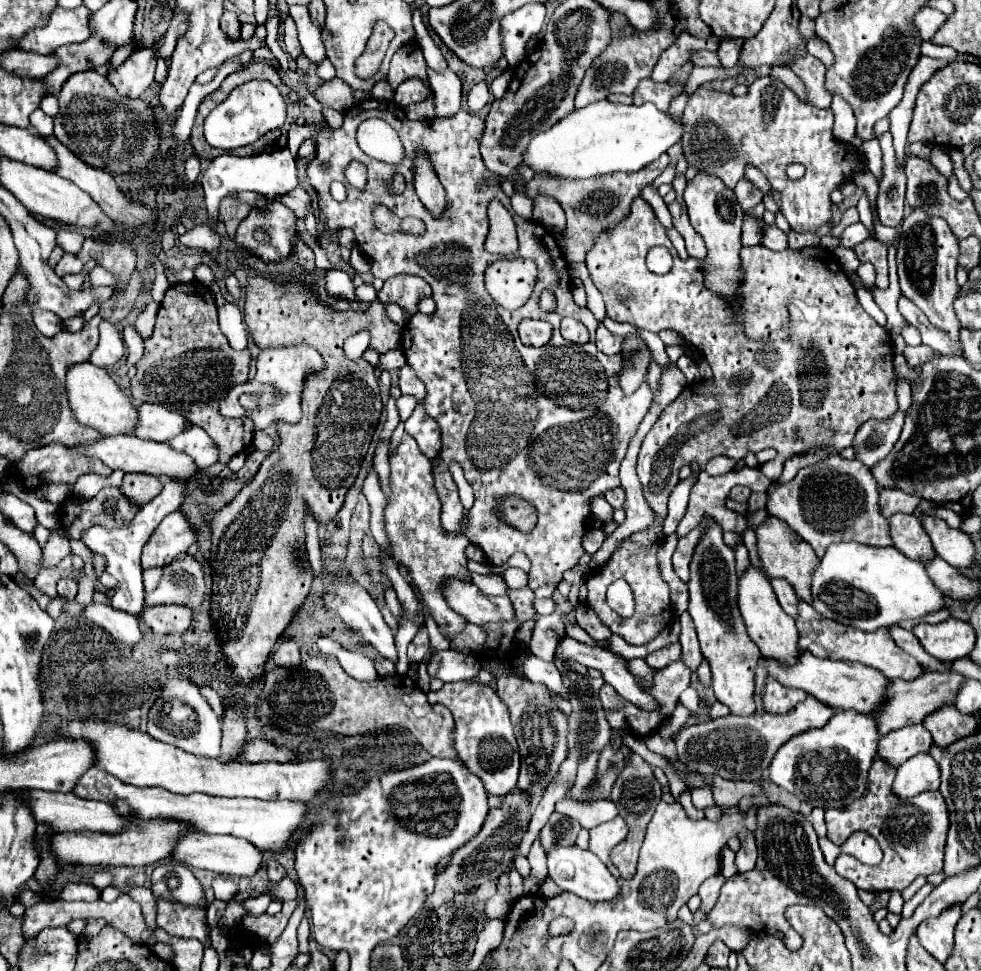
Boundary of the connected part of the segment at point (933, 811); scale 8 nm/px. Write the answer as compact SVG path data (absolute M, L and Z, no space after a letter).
M878 759L872 761L872 769L868 773L868 789L864 797L854 801L842 809L828 809L826 811L826 825L828 825L828 839L836 845L844 845L854 831L866 831L872 835L882 851L884 859L880 865L868 867L856 861L854 857L838 857L836 859L836 873L850 879L858 889L880 893L886 889L904 889L908 887L918 875L928 877L928 873L940 873L944 866L944 852L946 835L948 835L948 809L944 797L938 791L924 791L916 797L902 799L892 793L892 765L884 765Z

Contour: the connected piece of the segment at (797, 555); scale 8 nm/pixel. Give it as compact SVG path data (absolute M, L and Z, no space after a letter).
M768 515L762 525L758 525L756 541L758 541L756 543L758 557L760 557L762 567L768 573L768 577L784 577L794 587L798 597L802 597L804 601L810 601L810 575L818 563L818 557L812 551L812 547L804 539L796 537L796 533L792 533L792 529L788 529L788 525L784 525L784 521L780 521L778 517L772 517L772 515Z

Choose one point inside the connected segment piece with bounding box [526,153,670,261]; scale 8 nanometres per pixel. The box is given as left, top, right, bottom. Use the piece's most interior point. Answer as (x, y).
(592, 206)

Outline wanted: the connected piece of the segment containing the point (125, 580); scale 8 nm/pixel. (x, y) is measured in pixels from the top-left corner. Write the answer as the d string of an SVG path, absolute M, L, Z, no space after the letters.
M168 479L164 481L164 489L158 497L154 497L148 505L144 505L140 509L140 513L132 519L130 527L122 527L122 529L104 529L104 527L92 527L82 535L82 541L86 543L88 549L92 549L94 553L100 553L106 557L106 571L110 575L114 575L120 583L120 587L116 589L116 593L110 599L110 605L114 609L120 609L124 613L140 613L142 605L144 605L144 585L142 585L142 567L140 567L140 553L146 545L146 541L150 539L150 535L156 531L158 523L180 509L180 505L184 503L186 497L186 487L190 481L180 481L180 479Z

